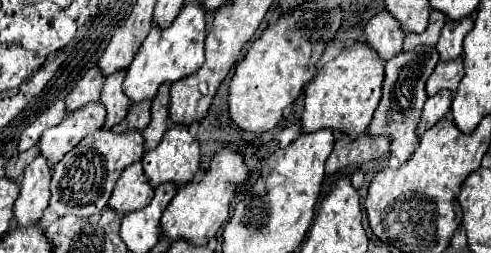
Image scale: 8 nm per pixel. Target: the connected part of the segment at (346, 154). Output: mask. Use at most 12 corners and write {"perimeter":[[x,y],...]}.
{"perimeter":[[339,133],[327,159],[331,175],[389,151],[389,137]]}

